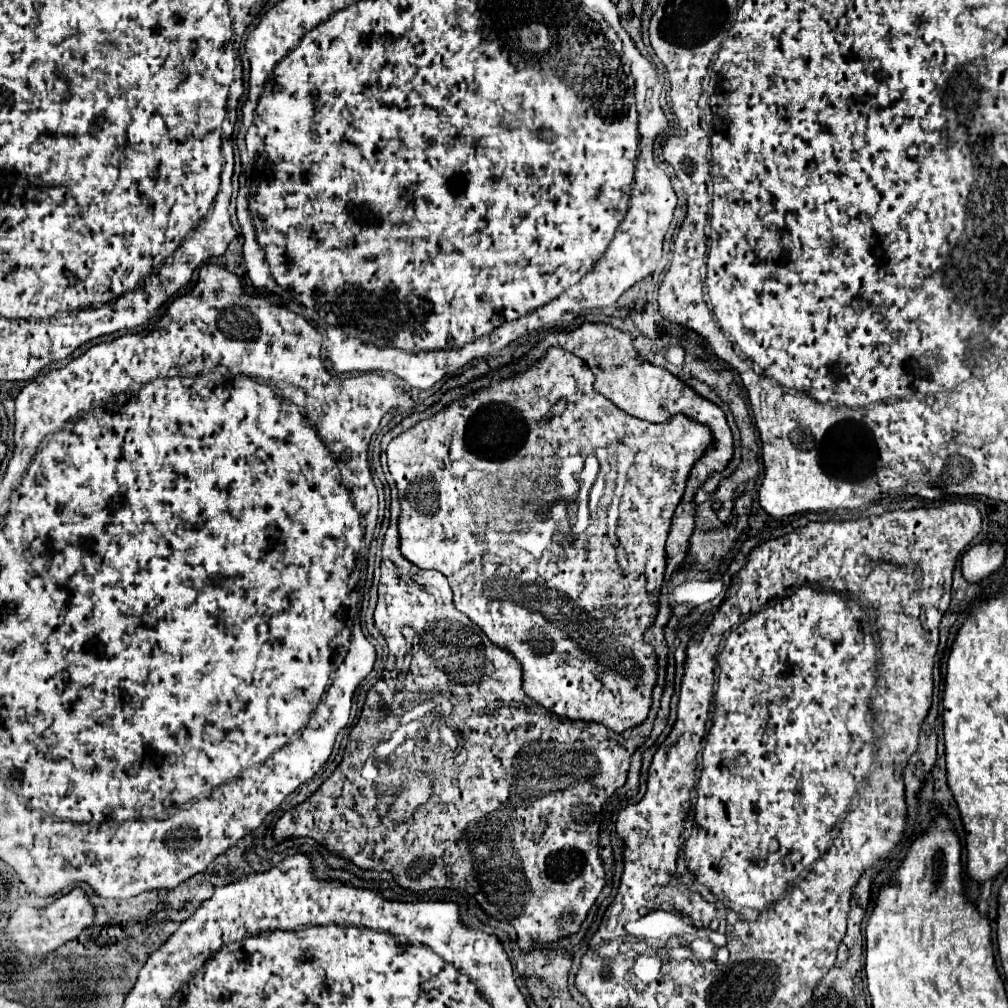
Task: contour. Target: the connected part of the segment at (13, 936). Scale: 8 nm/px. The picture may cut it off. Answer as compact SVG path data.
M74 888L72 892L60 896L50 906L34 910L30 906L18 906L4 926L4 934L12 942L12 946L18 952L24 952L26 956L44 956L48 952L54 952L58 946L78 938L78 934L88 928L94 922L94 908L88 904L86 894L80 888Z

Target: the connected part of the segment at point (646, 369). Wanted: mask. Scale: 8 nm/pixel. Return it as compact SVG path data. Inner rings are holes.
M584 322L580 328L572 332L552 332L542 342L538 342L536 358L546 352L548 346L560 346L584 362L588 362L588 368L596 376L594 390L612 400L620 410L648 422L664 422L670 416L682 412L688 418L694 418L702 424L720 424L720 444L714 444L716 456L734 456L734 436L726 422L726 416L722 408L718 408L714 402L702 398L698 392L694 392L690 386L686 386L680 378L670 374L664 368L652 366L646 358L642 358L632 342L632 336L628 332L622 332L618 328L612 328L604 322Z

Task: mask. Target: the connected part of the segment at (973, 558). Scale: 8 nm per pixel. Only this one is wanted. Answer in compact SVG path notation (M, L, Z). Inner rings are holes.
M998 542L976 544L970 550L966 550L962 556L962 574L972 584L980 582L982 578L998 570L1004 558L1006 558L1004 548Z

